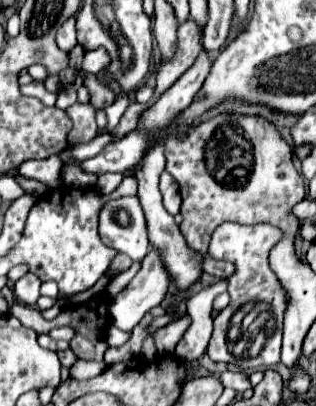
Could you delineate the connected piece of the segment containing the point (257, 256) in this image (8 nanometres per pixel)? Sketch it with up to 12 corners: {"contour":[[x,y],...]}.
{"contour":[[269,223],[219,225],[229,305],[207,355],[243,371],[279,363],[289,295]]}

